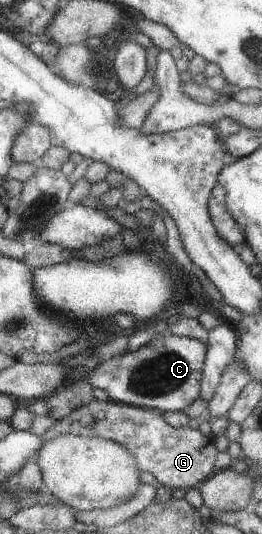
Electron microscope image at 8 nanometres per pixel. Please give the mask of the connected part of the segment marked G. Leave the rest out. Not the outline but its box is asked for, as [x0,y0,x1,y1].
[40,398,218,490]

